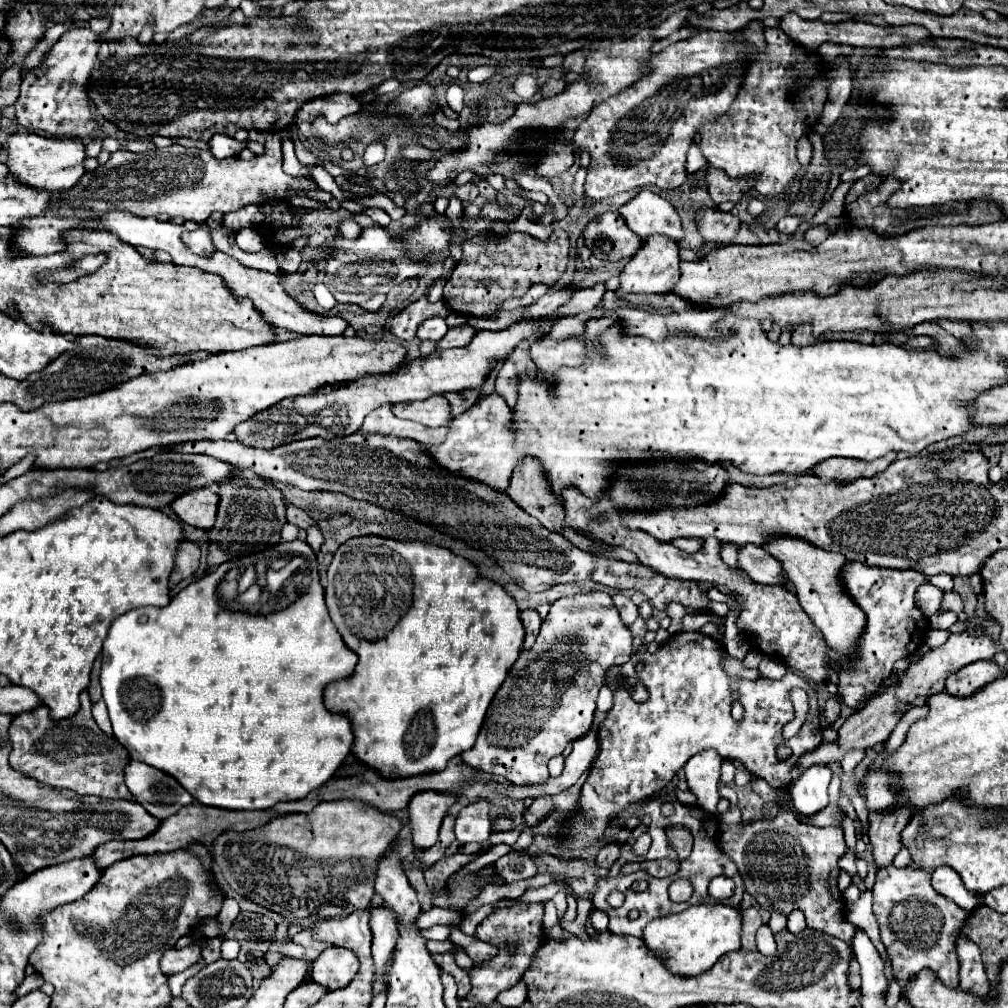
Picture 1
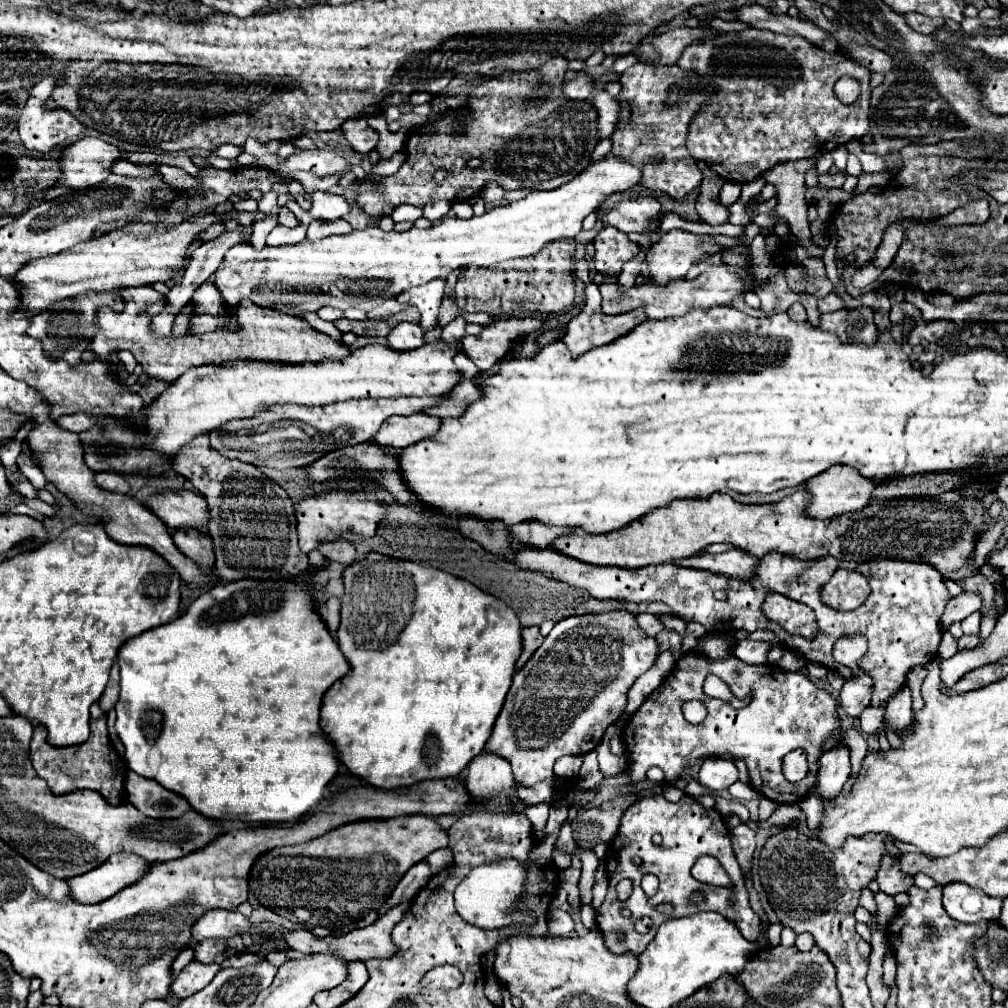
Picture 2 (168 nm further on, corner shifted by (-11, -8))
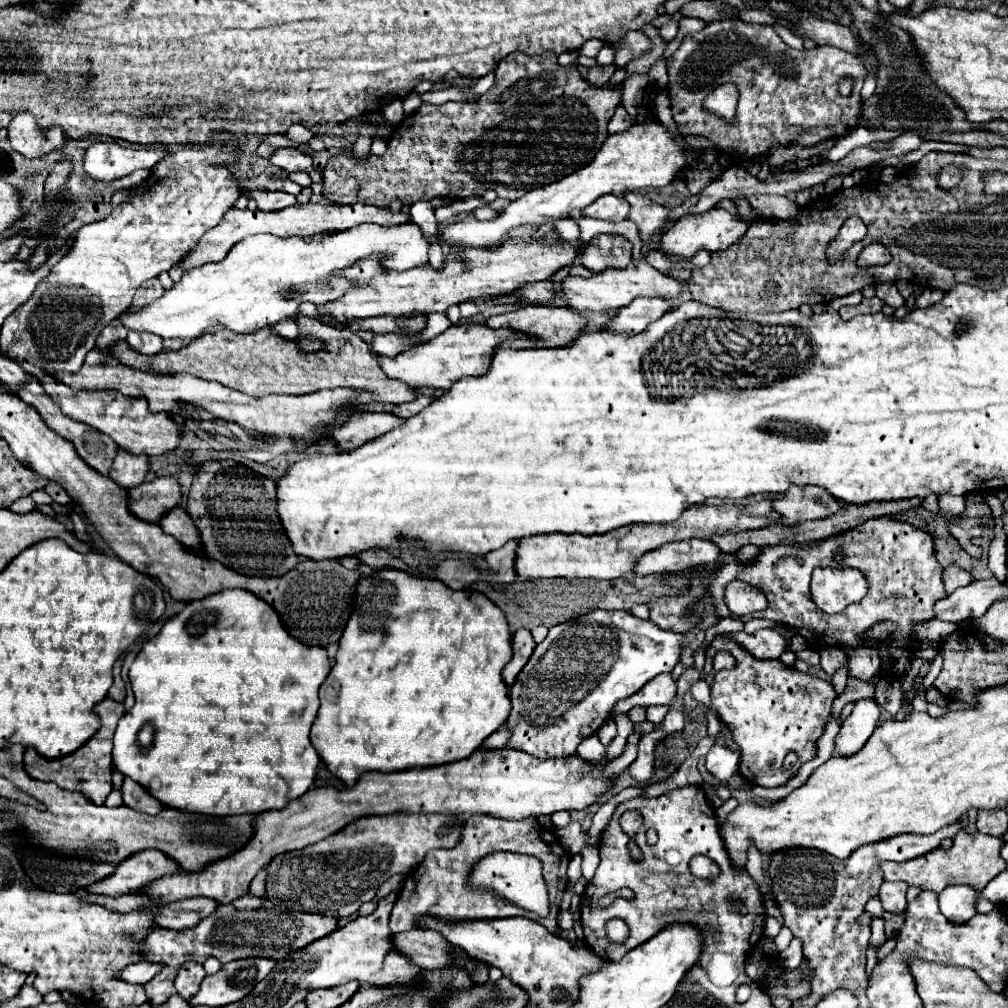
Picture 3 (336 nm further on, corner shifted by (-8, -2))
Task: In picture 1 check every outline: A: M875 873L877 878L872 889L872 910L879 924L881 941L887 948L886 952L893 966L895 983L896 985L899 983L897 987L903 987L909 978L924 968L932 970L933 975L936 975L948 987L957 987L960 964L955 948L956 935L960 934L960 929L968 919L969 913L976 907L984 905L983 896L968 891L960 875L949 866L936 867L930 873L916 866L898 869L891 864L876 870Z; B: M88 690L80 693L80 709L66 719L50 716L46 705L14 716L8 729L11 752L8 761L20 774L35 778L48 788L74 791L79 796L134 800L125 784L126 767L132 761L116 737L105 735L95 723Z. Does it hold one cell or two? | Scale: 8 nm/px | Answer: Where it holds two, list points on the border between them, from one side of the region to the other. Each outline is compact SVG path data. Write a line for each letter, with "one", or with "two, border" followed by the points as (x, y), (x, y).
A: two, border (931, 873), (930, 884), (941, 895), (961, 906), (968, 913)
B: one

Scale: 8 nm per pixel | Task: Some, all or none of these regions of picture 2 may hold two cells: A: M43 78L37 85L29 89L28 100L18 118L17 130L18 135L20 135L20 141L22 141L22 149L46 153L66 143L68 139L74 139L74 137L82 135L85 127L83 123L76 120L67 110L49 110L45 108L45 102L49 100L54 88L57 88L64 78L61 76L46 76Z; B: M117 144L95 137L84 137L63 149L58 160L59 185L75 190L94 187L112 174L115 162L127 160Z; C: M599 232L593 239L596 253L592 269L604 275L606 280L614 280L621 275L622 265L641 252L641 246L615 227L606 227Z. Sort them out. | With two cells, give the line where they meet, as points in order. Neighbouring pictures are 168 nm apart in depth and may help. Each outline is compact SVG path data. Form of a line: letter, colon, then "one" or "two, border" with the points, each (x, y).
A: one
B: one
C: one

